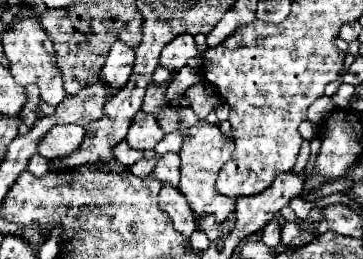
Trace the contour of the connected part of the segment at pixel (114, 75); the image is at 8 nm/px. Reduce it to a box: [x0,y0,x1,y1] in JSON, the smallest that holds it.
[100,42,134,98]

